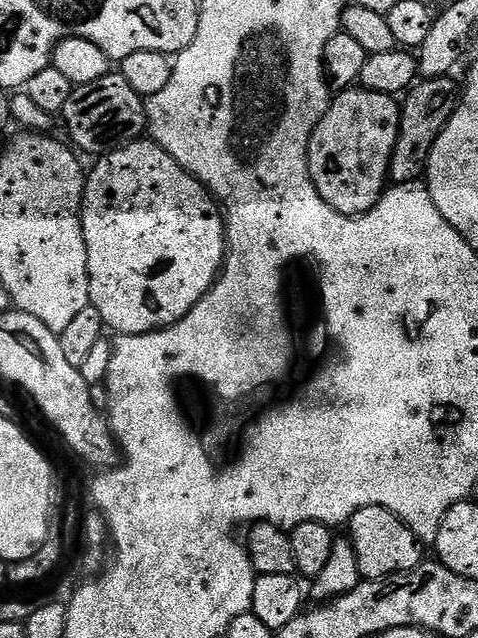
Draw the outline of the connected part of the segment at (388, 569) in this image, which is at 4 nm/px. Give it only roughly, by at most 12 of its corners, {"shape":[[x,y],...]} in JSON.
{"shape":[[385,507],[351,516],[360,578],[413,571],[424,546]]}

